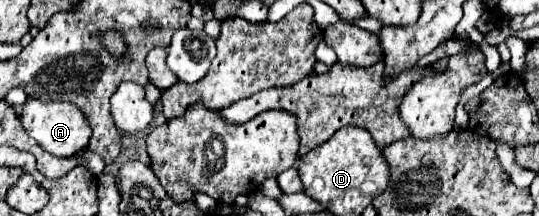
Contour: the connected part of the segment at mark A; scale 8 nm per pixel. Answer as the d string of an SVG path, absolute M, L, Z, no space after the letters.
M29 99L21 113L21 123L29 137L33 137L47 153L57 157L71 157L87 147L91 137L91 127L83 115L83 111L77 105L71 105L69 101L39 101Z

